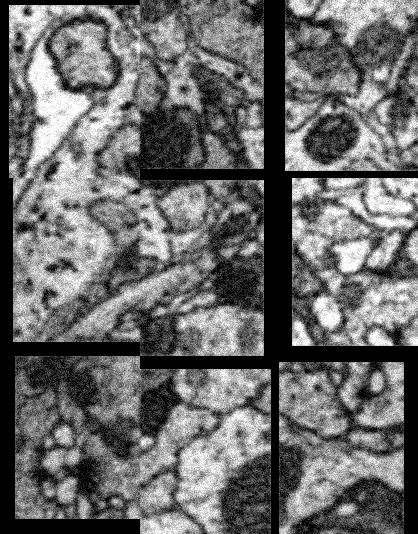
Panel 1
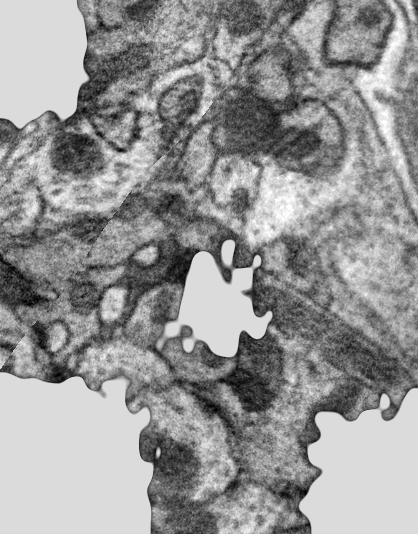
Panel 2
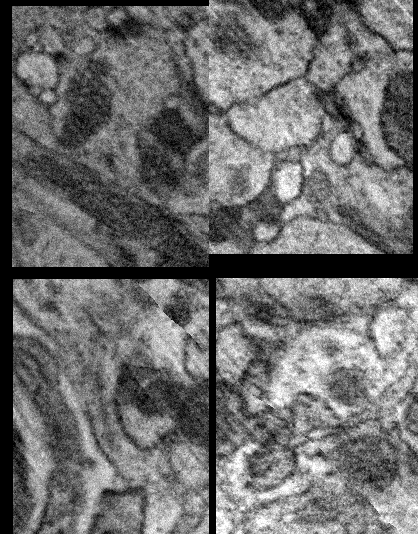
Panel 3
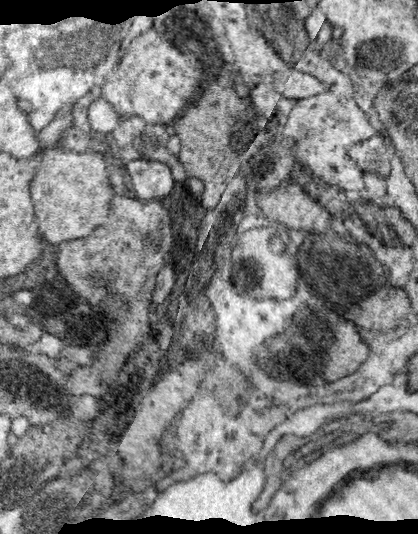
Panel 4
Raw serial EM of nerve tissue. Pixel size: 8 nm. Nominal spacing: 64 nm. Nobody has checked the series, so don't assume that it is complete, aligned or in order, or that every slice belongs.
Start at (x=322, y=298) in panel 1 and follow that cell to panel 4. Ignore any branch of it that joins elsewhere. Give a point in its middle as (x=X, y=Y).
(x=152, y=180)

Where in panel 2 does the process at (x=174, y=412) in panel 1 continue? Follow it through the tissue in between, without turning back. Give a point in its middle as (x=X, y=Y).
(x=232, y=403)

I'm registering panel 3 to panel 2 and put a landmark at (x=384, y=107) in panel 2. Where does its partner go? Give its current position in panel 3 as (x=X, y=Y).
(x=86, y=453)

